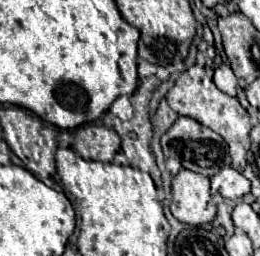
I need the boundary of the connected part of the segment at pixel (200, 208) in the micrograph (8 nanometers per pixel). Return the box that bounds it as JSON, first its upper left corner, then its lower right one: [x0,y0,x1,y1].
[170,168,216,226]

